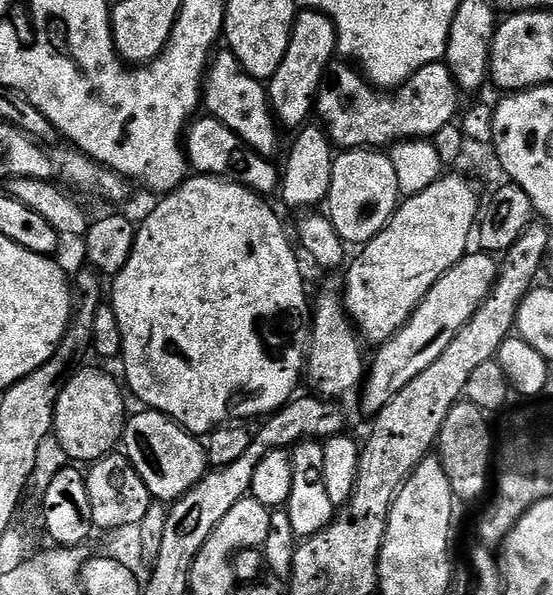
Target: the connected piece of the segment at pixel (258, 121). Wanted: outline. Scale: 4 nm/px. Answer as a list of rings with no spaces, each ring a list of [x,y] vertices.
[[[230,50],[221,52],[212,59],[207,69],[202,99],[206,111],[229,126],[229,130],[241,137],[254,152],[268,158],[274,157],[274,152],[279,148],[280,129],[272,113],[264,81],[254,80]]]

